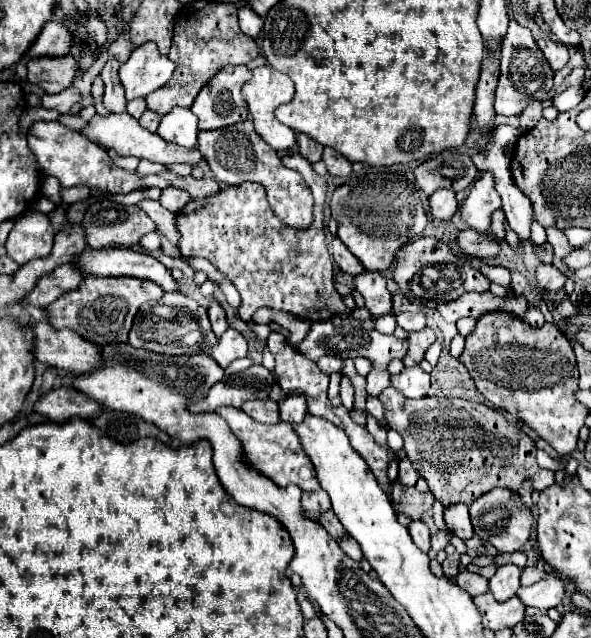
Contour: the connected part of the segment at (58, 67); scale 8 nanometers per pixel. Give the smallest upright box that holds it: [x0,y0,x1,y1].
[28,56,80,94]

